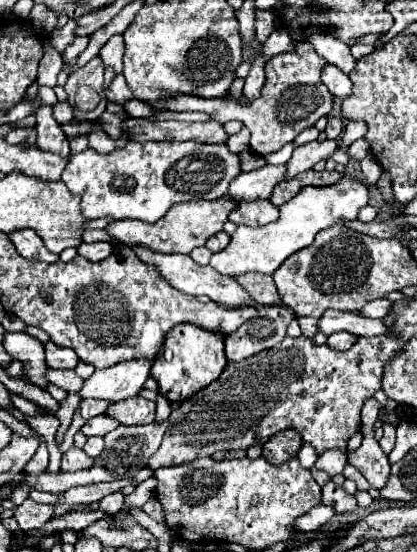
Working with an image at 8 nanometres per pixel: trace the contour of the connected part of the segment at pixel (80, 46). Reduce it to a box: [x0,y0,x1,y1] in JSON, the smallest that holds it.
[61,37,89,65]

